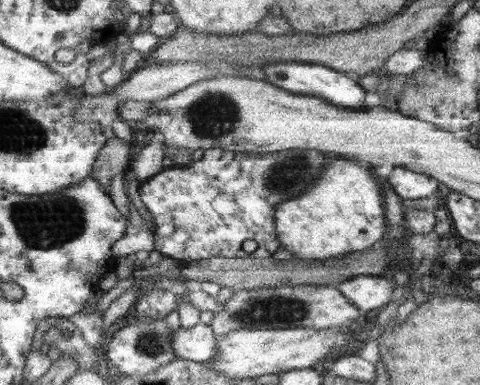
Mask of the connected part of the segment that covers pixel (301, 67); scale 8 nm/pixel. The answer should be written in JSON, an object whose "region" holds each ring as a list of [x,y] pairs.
{"region":[[[277,62],[263,70],[269,83],[291,90],[293,93],[317,97],[331,103],[331,105],[339,105],[339,107],[351,109],[351,111],[369,109],[365,107],[365,89],[362,84],[359,84],[356,76],[348,75],[331,66],[303,62]]]}

